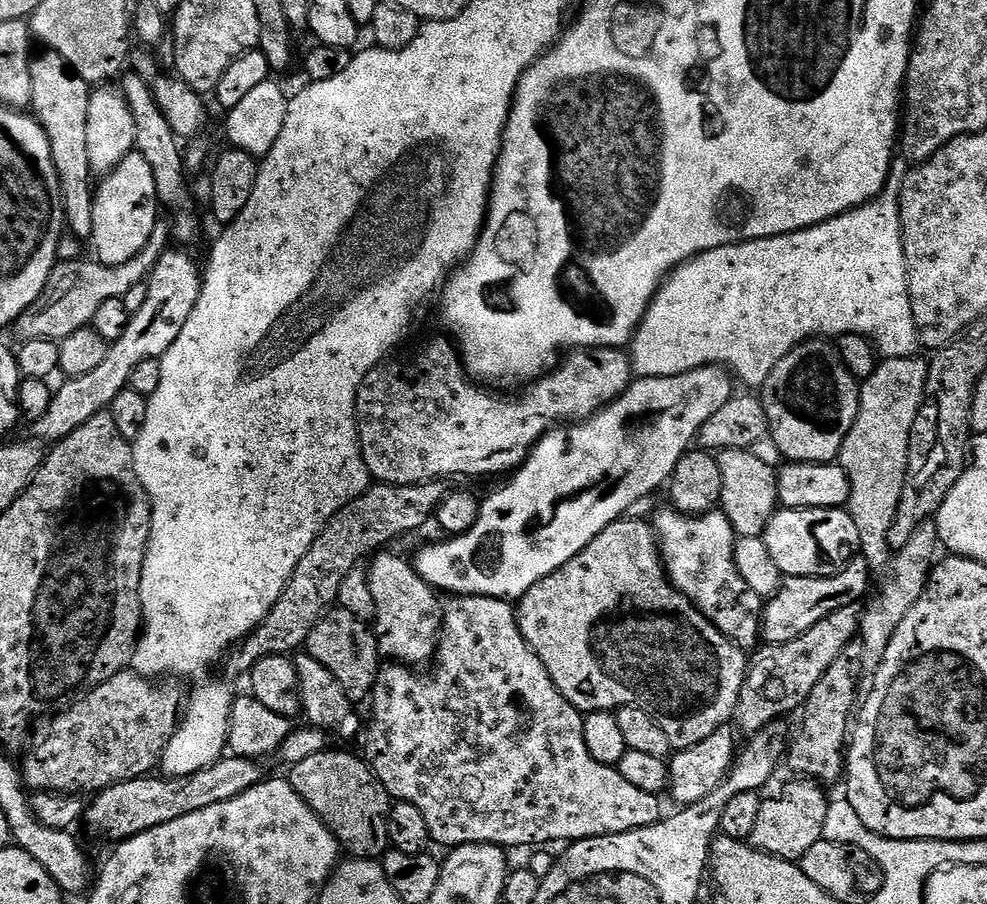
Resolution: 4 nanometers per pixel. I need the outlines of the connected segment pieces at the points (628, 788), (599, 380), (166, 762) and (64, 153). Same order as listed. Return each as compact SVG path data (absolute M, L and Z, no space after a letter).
M452 596L452 597L451 597L451 598L448 598L448 599L445 599L445 600L444 600L444 601L443 601L443 604L442 604L442 619L441 619L441 621L440 621L440 634L439 634L439 637L438 637L438 639L437 639L437 642L436 642L436 646L435 646L435 655L434 655L434 665L435 665L435 664L436 664L436 669L434 669L434 670L433 670L433 672L432 672L432 673L430 673L430 674L429 674L429 676L419 676L419 674L418 674L418 673L416 673L416 672L419 672L419 671L416 671L416 670L413 670L413 669L412 669L412 668L411 668L411 667L408 667L408 666L405 666L405 665L403 665L403 664L401 664L401 663L399 663L399 662L388 662L388 663L385 663L385 664L384 664L384 665L383 665L383 667L381 667L381 670L380 670L380 673L379 673L379 674L378 674L378 678L377 678L377 679L376 679L376 681L375 681L375 682L374 682L374 690L373 690L373 691L372 691L372 694L371 694L371 697L370 697L370 705L371 705L371 704L372 704L372 721L370 721L370 722L369 722L369 724L368 724L368 721L367 721L367 724L366 724L366 736L367 736L367 732L368 732L368 741L366 741L366 742L365 742L365 744L364 744L364 752L363 752L363 751L362 751L362 756L363 756L363 759L365 759L365 760L367 760L367 762L368 762L368 765L369 765L369 766L371 766L371 768L372 768L372 773L374 773L374 774L375 774L375 775L376 775L376 777L377 777L377 778L378 778L378 782L382 782L382 786L383 786L383 787L384 787L384 788L385 788L385 789L386 789L386 790L387 790L387 792L388 792L388 795L389 795L389 796L391 796L391 797L392 797L392 799L393 799L393 801L396 801L396 802L399 802L399 803L402 803L402 804L409 804L409 805L410 805L410 806L418 806L418 811L419 811L419 812L420 812L420 813L422 813L422 818L426 818L426 826L427 826L427 827L428 827L428 839L429 839L429 841L431 841L431 843L432 843L432 844L433 844L433 845L436 845L436 844L441 844L441 846L442 846L442 847L444 847L444 850L451 850L451 849L454 849L454 848L457 848L457 847L458 847L458 846L462 846L462 845L463 845L463 844L499 844L499 845L500 845L500 847L501 847L501 848L503 848L503 849L505 849L505 850L511 850L511 848L528 848L528 847L529 847L529 848L528 848L528 849L531 849L531 848L532 848L532 847L533 847L533 846L552 846L552 845L548 845L548 844L552 844L552 843L554 843L554 842L555 842L555 840L564 840L564 841L563 841L563 842L575 842L575 841L578 841L578 840L589 840L589 839L590 839L590 838L598 838L598 837L599 837L599 836L613 836L613 835L614 835L614 834L622 834L622 833L623 833L623 832L629 832L629 831L630 831L630 830L638 830L638 829L639 829L639 828L645 828L645 827L646 827L646 826L650 826L650 825L651 825L651 824L659 824L659 823L661 823L661 820L662 820L662 816L660 816L660 799L661 799L661 797L660 797L660 796L659 796L659 795L657 795L657 793L654 793L654 792L647 792L647 791L646 791L646 790L638 790L638 786L633 786L633 784L632 784L632 783L630 783L630 782L626 782L626 778L622 778L622 774L621 774L621 773L620 773L620 769L619 769L619 767L616 767L616 766L613 766L613 765L611 765L611 764L603 764L603 763L602 763L602 762L594 762L594 758L590 758L590 750L586 750L586 738L585 738L585 737L584 737L584 716L583 716L583 715L582 715L582 714L581 714L581 712L579 712L579 710L578 710L578 709L576 709L576 708L575 708L575 707L574 707L574 706L573 706L573 705L572 705L572 703L571 703L571 702L570 702L570 701L569 701L569 700L567 700L567 699L566 699L566 698L562 698L562 694L561 694L561 693L560 693L560 692L559 692L559 691L558 691L558 689L557 689L557 688L556 688L556 687L555 687L555 686L554 686L554 682L553 682L553 681L552 681L552 679L551 679L551 678L550 678L550 674L549 674L549 673L548 673L548 671L547 671L547 670L546 670L546 666L542 666L542 662L541 662L541 661L540 661L540 659L538 659L538 658L537 658L537 656L536 656L536 655L535 655L535 654L534 654L534 650L530 650L530 646L529 646L529 645L528 645L528 643L527 643L527 642L526 642L526 638L522 638L522 634L521 634L521 633L520 633L520 627L519 627L519 626L518 626L518 622L517 622L517 621L516 621L516 610L515 610L515 607L513 607L513 605L512 605L512 604L511 604L511 603L509 603L509 601L506 601L506 600L495 600L495 599L494 599L494 598L486 598L486 597L485 597L485 596Z
M432 340L421 352L401 360L385 359L360 384L356 395L356 433L360 436L360 453L373 481L414 486L444 482L447 476L511 474L528 461L536 443L547 432L588 420L601 408L613 404L634 379L632 357L624 348L581 348L569 351L552 371L531 381L521 391L525 392L512 401L508 396L491 396L487 387L473 382L457 345L448 340Z
M216 680L210 681L209 684L198 685L193 692L191 689L190 699L186 704L186 715L176 727L176 732L170 738L163 756L160 757L159 767L165 777L189 776L225 755L228 748L233 699L234 692Z
M44 50L33 55L30 66L32 107L36 120L46 130L54 154L54 170L60 179L60 197L64 203L66 228L81 242L91 241L94 230L94 202L96 194L90 166L90 154L86 150L86 118L92 92L88 81L76 75L57 52Z

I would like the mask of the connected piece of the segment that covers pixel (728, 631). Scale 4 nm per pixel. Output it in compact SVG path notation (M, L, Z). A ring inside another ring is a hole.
M665 506L656 517L650 520L656 542L660 546L660 559L664 561L664 571L669 580L703 616L726 638L733 640L739 648L752 650L762 640L762 597L754 594L746 586L738 566L734 562L734 550L738 539L723 510L713 510L701 516L684 516L671 506Z

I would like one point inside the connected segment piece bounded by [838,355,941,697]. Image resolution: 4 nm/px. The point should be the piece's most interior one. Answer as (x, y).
(875, 455)

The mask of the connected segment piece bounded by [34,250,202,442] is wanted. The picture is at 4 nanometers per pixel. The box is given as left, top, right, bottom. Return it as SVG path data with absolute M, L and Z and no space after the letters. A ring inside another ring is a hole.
M169 250L158 258L146 281L149 289L142 310L132 314L126 334L109 347L106 358L102 358L102 366L98 366L98 370L90 370L90 374L65 379L65 384L53 391L50 410L34 422L37 441L55 442L66 438L74 434L82 422L90 422L94 414L111 409L114 398L118 398L120 391L128 387L130 370L146 360L159 360L166 350L170 350L170 346L174 346L174 338L182 334L182 326L186 326L186 318L190 318L198 302L202 283L201 265L196 265L195 258L184 253L187 251L176 251L180 252Z

